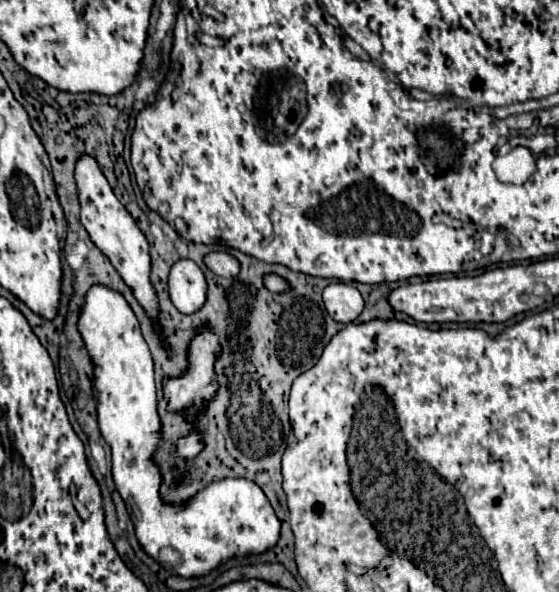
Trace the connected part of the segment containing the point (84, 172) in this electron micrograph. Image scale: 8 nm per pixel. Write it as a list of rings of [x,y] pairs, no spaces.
[[[89,155],[79,157],[79,161],[75,165],[75,181],[77,181],[79,203],[81,203],[81,223],[87,229],[91,241],[109,257],[109,261],[119,271],[123,281],[133,289],[139,303],[155,319],[157,297],[155,297],[155,289],[151,287],[151,281],[149,281],[151,257],[149,257],[147,237],[141,233],[141,229],[133,221],[133,217],[127,213],[127,209],[115,197],[111,185],[107,183],[105,175],[101,173],[95,157],[89,157]]]

